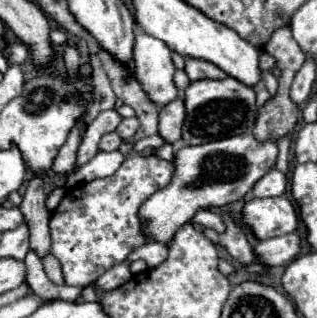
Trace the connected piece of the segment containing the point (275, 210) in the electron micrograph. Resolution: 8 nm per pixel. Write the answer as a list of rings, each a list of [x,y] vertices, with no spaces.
[[[285,196],[253,198],[243,206],[243,224],[247,224],[257,240],[295,232],[297,214]]]

